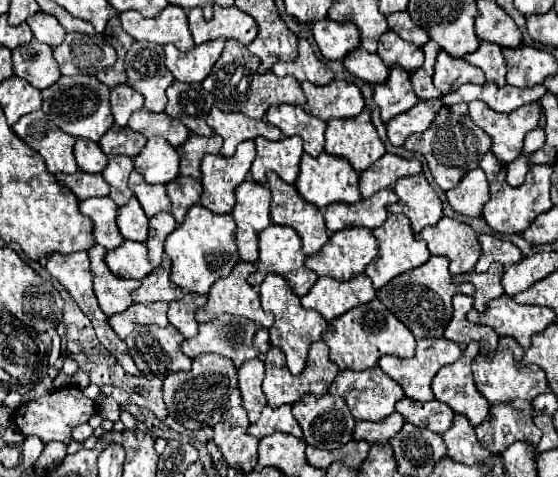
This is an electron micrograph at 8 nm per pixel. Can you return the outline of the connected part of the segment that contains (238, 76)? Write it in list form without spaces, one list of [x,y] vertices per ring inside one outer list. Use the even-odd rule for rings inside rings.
[[[230,39],[226,41],[226,47],[220,55],[220,59],[216,61],[216,65],[212,67],[210,75],[202,81],[202,87],[214,95],[214,105],[222,111],[234,113],[240,111],[244,115],[248,115],[250,119],[262,119],[268,111],[268,107],[272,105],[304,105],[306,97],[302,93],[300,83],[294,77],[276,77],[274,73],[258,73],[258,65],[260,59],[252,57],[246,53],[246,47],[236,41]]]

